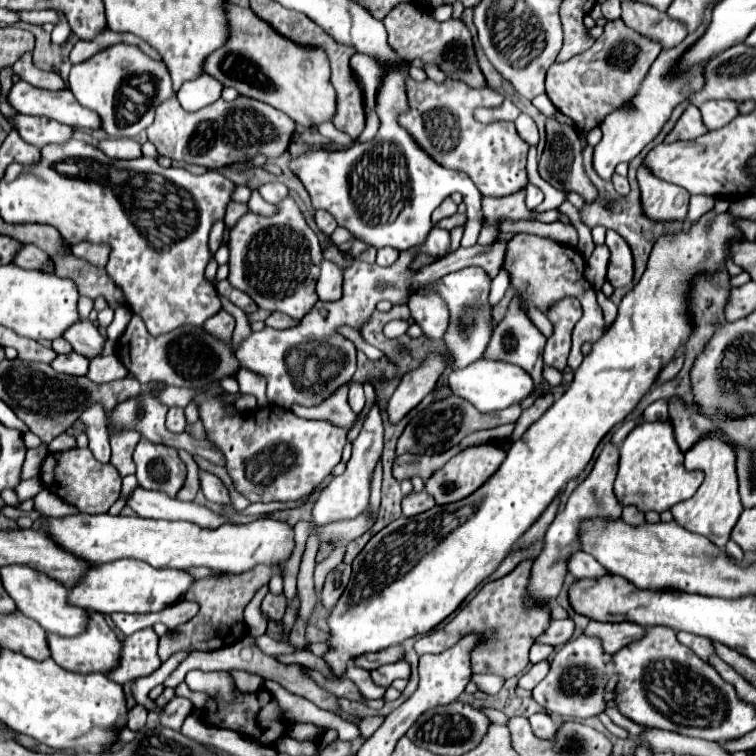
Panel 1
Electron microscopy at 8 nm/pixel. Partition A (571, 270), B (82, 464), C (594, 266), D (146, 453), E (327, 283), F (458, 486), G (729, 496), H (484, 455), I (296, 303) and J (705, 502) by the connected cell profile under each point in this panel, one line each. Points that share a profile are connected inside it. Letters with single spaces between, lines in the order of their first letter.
A
B
C
D
E
F H
G J
I

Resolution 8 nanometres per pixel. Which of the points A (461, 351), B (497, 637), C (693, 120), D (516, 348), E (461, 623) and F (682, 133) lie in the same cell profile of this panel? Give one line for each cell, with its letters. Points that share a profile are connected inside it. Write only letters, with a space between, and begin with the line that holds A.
A
B E
C F
D

